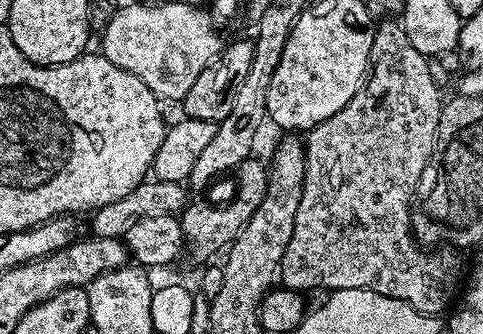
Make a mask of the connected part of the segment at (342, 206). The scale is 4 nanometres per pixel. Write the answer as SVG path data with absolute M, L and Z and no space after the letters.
M382 19L373 33L369 70L351 102L347 102L339 114L331 114L327 122L319 122L319 126L308 129L306 136L309 137L303 140L303 192L299 208L295 210L295 230L291 242L287 242L279 269L279 280L284 287L371 290L407 302L415 310L435 317L440 317L441 311L454 303L463 284L460 258L428 256L425 253L428 251L413 235L413 195L433 156L433 147L439 144L437 131L443 107L443 95L437 89L437 80L429 64L430 57L419 54L419 50L411 46L411 38L407 38L405 29L396 19Z

